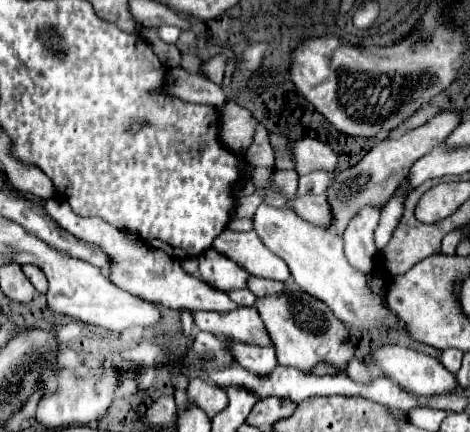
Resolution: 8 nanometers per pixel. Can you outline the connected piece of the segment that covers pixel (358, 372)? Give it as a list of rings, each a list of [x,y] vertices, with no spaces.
[[[356,357],[348,363],[348,369],[346,369],[346,375],[350,377],[350,379],[354,379],[354,381],[360,381],[360,383],[368,383],[370,379],[372,379],[372,369],[370,367],[366,367],[364,363],[360,363]]]

